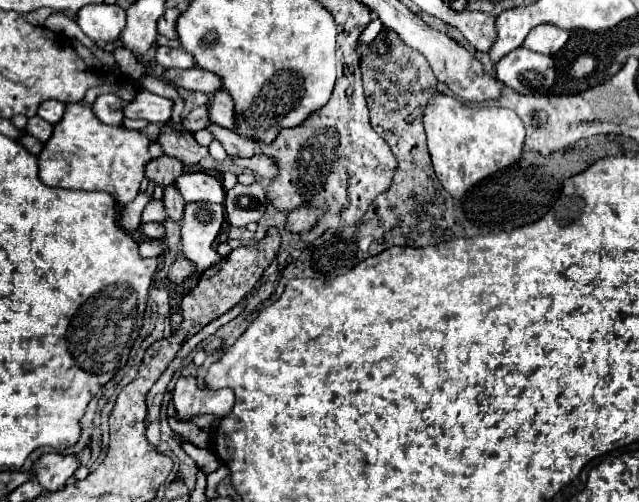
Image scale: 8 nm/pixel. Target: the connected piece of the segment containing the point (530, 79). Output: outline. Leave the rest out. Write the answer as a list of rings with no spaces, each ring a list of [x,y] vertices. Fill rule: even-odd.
[[[516,48],[502,56],[494,70],[504,86],[520,94],[546,94],[556,82],[554,60],[524,48]]]

